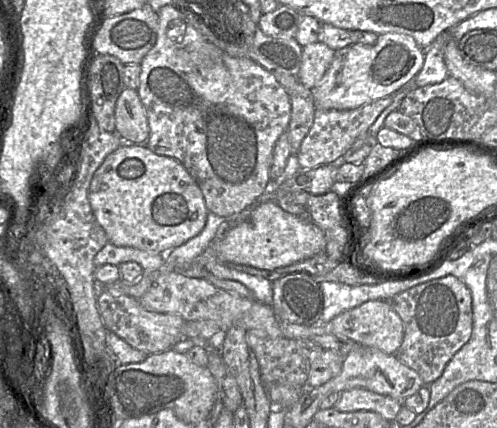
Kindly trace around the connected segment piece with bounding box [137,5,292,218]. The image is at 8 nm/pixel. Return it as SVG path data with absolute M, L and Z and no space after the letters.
M175 5L163 6L157 15L157 39L155 45L140 64L140 82L137 88L137 93L143 105L149 126L149 138L146 146L157 155L174 158L186 168L201 189L206 208L209 212L224 218L231 217L240 213L267 190L267 185L271 181L270 168L274 147L280 135L287 130L291 118L292 104L290 96L270 71L249 58L229 56L208 41Z

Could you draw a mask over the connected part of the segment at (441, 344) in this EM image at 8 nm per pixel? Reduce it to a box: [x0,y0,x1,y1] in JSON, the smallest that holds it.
[386,275,473,385]

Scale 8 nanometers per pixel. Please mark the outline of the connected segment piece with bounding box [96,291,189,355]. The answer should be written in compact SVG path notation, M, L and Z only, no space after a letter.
M106 291L97 292L96 304L104 327L144 353L151 355L165 352L179 341L189 339L183 334L183 326L187 321L181 316L150 312L137 298L128 295L114 296Z

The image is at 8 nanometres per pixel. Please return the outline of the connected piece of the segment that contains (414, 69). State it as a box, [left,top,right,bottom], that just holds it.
[311,32,425,110]

